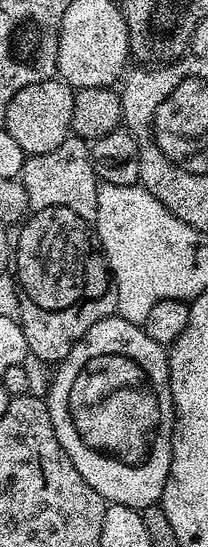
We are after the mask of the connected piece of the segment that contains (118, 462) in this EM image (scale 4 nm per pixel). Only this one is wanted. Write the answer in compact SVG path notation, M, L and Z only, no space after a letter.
M117 314L109 316L108 319L98 322L94 326L90 326L88 333L72 347L66 359L59 361L57 368L60 369L57 370L56 374L54 372L51 377L46 403L50 410L50 418L54 422L58 442L62 442L66 454L74 462L74 466L82 474L82 478L86 478L86 482L90 482L90 486L94 490L98 490L98 494L104 497L105 501L113 504L124 504L127 508L139 510L145 508L147 504L157 503L163 497L164 483L170 470L172 430L174 427L172 391L168 381L168 358L165 349L158 342L154 342L154 338L146 335L141 325L131 324L131 322L124 320Z

